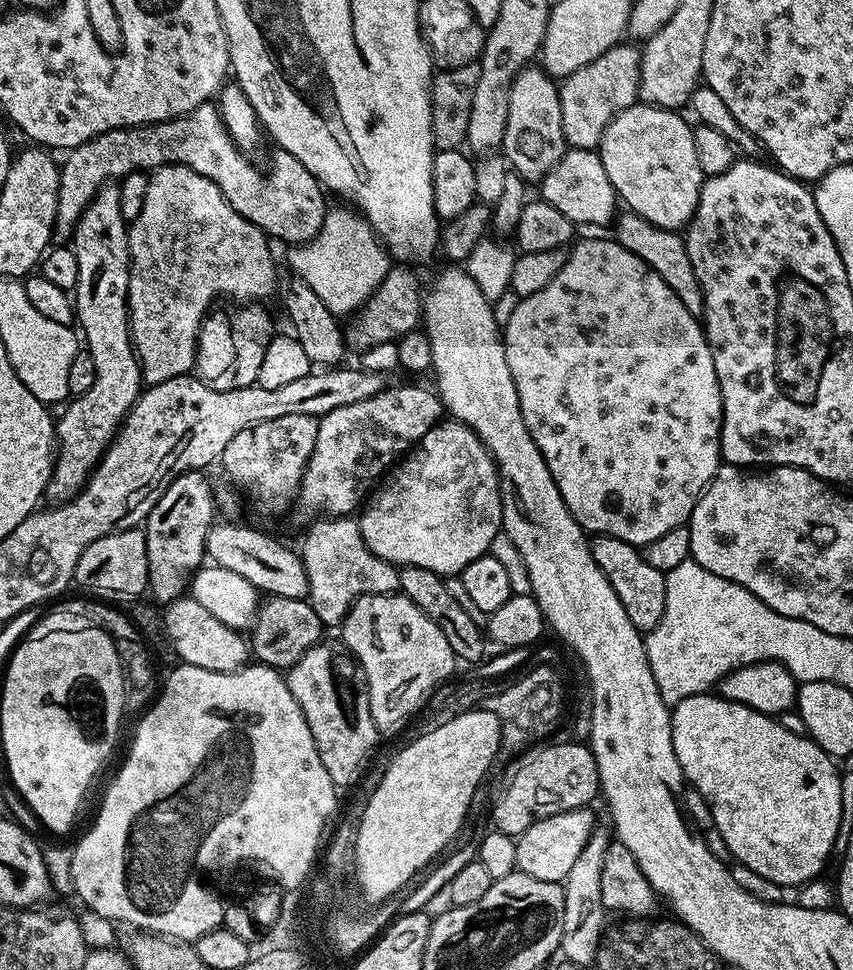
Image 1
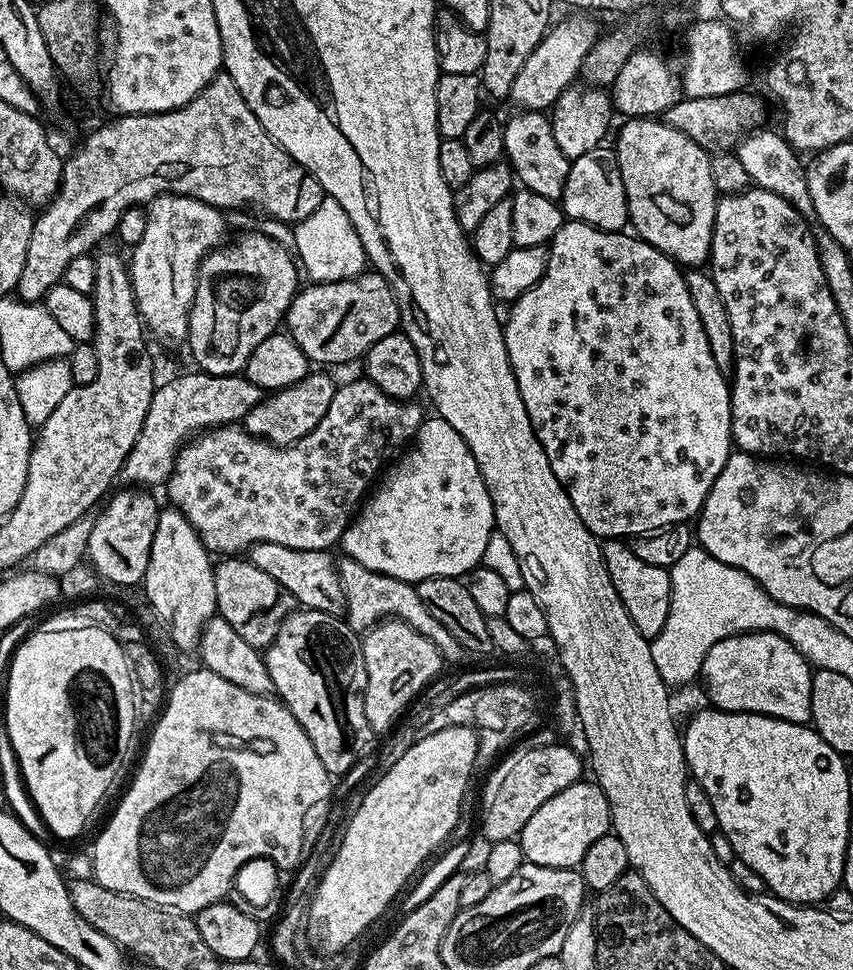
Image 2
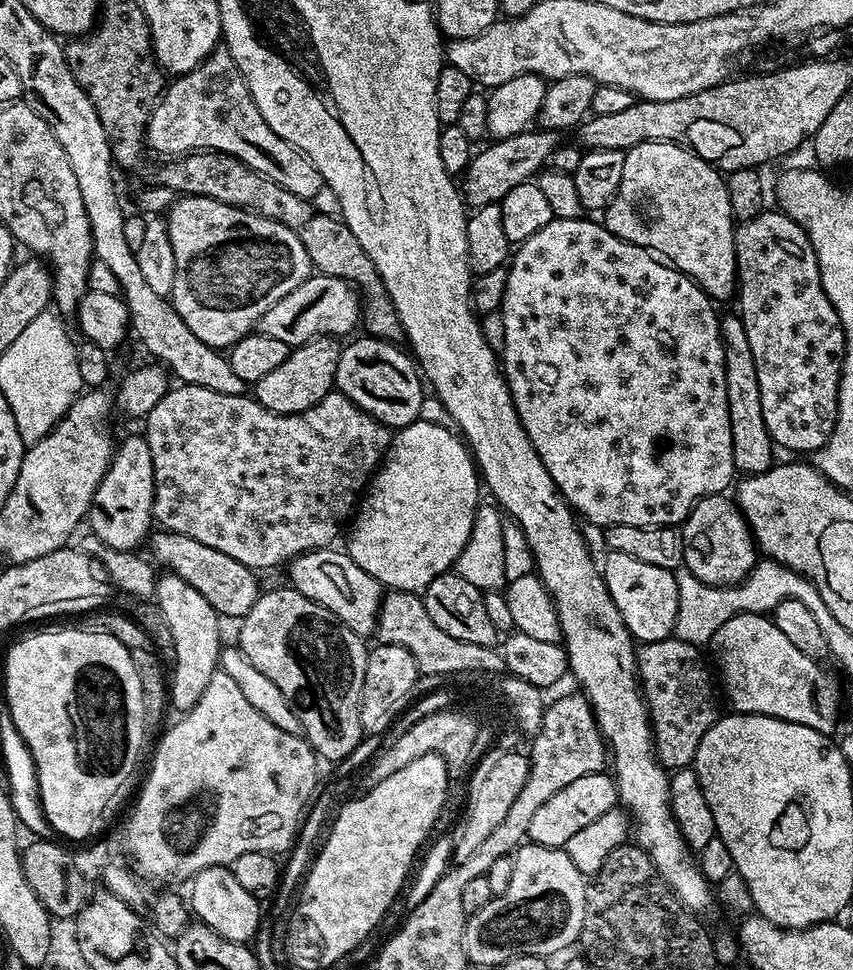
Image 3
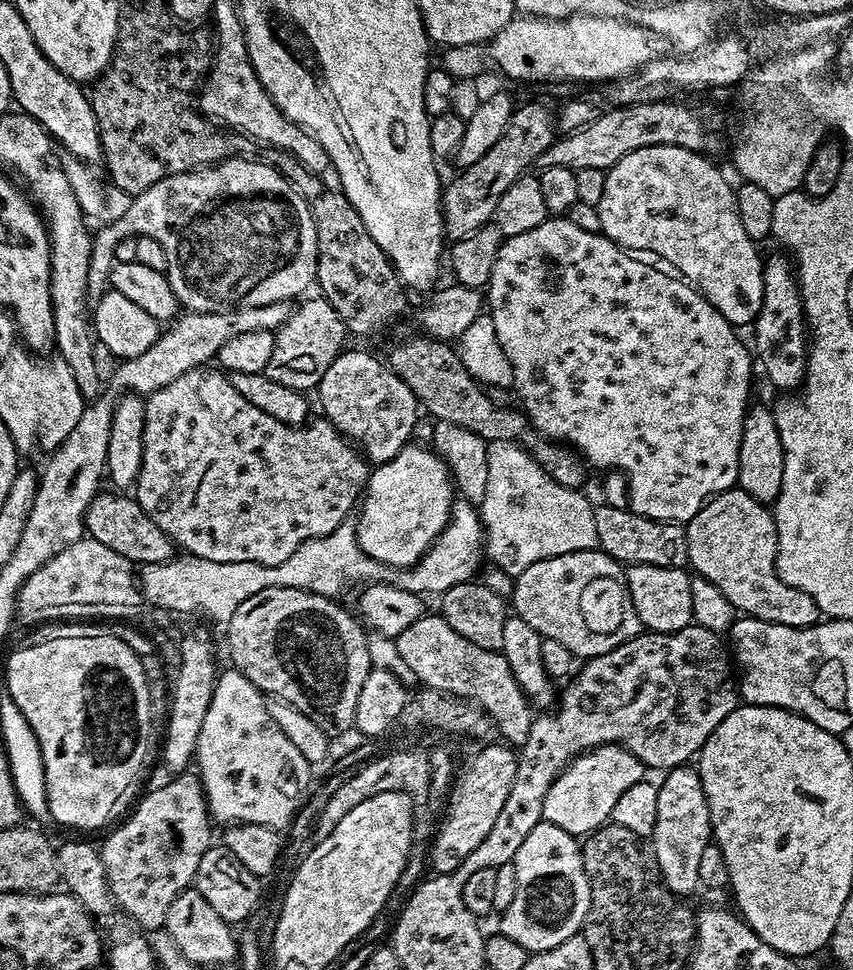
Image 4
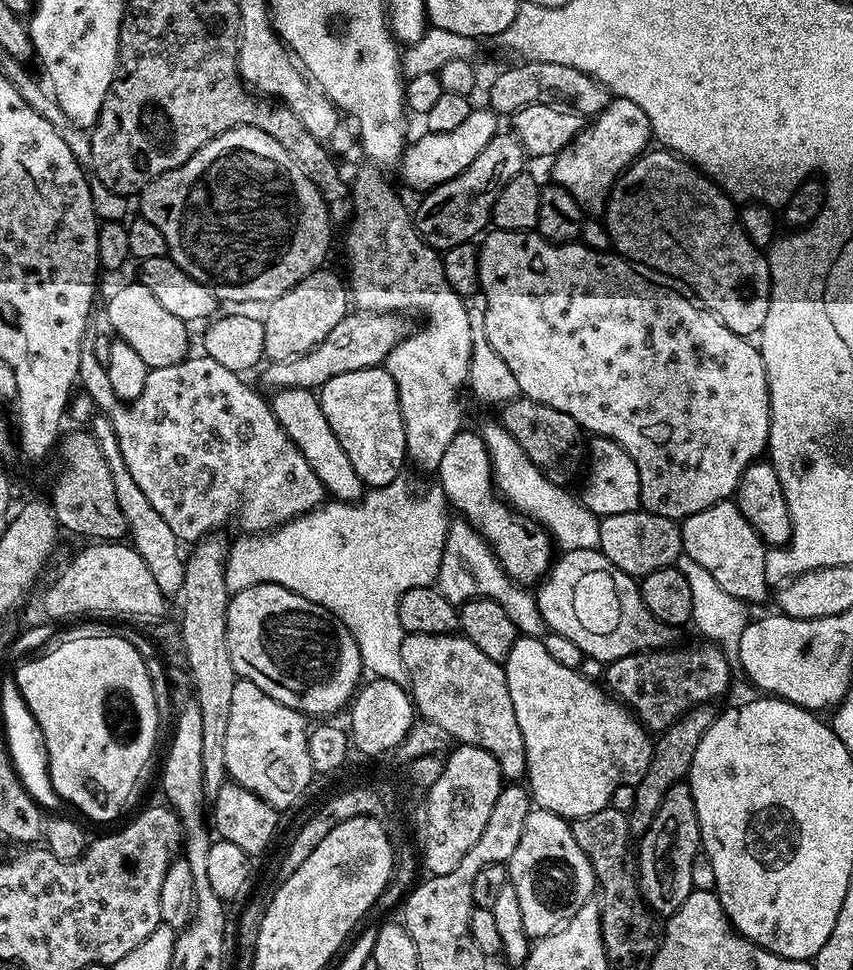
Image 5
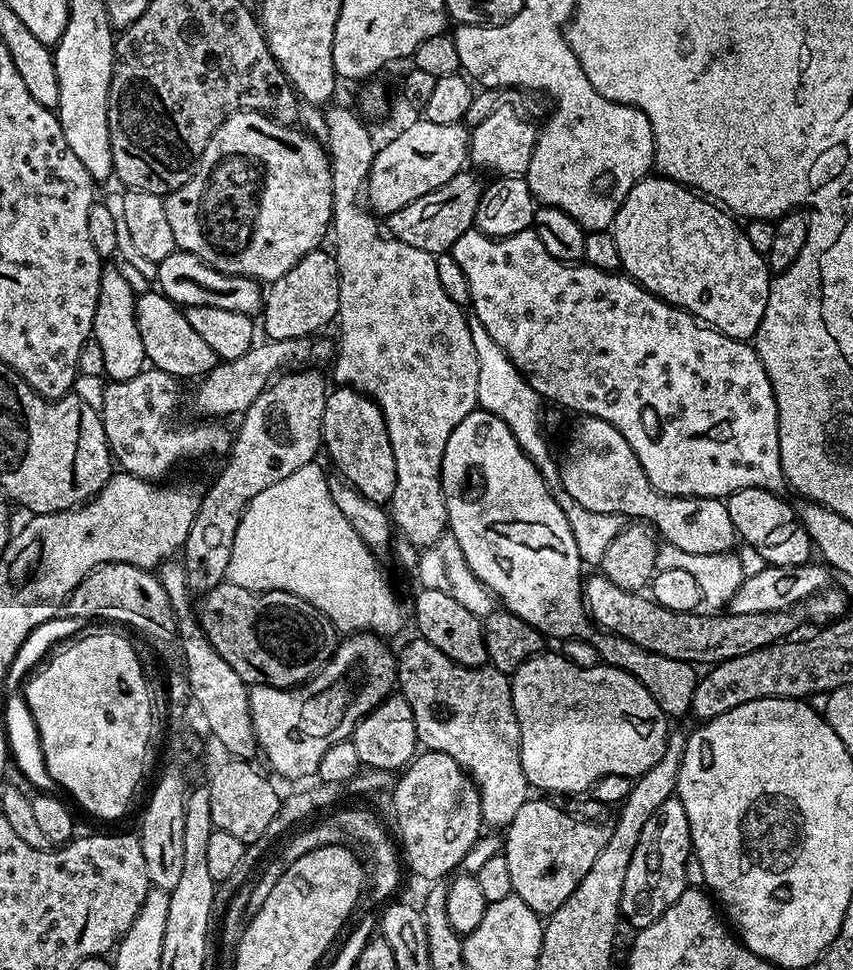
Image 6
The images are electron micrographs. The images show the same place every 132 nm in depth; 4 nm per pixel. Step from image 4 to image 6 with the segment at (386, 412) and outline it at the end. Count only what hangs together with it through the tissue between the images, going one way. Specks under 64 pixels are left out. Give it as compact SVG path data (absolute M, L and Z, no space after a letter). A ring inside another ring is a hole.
M336 386L326 398L326 410L322 418L323 447L339 475L358 494L370 498L376 504L387 505L394 494L396 467L394 449L390 447L390 434L382 418L382 410L368 396L347 386Z

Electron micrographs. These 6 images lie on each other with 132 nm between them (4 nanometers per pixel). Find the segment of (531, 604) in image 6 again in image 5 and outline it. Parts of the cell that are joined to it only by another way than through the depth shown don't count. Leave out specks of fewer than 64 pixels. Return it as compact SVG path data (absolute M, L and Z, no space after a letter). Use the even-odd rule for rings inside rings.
M462 430L454 438L454 442L450 442L450 447L446 450L446 455L442 457L440 463L438 483L442 486L449 505L455 511L457 508L458 511L456 512L468 520L487 541L509 578L515 580L520 586L532 586L543 577L554 559L554 541L537 520L533 520L532 517L526 516L523 512L513 508L511 504L505 502L498 495L492 478L492 463L488 457L488 451L483 438L475 431Z

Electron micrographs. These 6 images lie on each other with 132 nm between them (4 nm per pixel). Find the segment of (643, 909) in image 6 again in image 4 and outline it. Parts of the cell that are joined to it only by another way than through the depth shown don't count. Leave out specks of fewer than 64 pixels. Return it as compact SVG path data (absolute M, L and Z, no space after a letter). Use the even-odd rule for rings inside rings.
M681 766L667 769L663 773L664 781L658 784L658 814L656 825L650 837L650 855L656 859L656 865L660 871L660 878L664 885L678 898L688 898L692 891L700 888L698 878L698 861L702 859L702 850L712 840L712 823L710 822L710 810L706 802L706 794L702 790L702 778L699 771L692 766Z

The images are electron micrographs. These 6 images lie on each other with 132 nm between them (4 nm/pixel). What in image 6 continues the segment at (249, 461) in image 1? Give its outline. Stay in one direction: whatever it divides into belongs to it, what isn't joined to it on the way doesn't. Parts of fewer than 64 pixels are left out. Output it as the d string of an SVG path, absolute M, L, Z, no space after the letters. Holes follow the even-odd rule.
M317 250L308 252L301 260L294 262L282 278L271 281L262 296L262 332L268 340L285 340L312 336L319 328L337 319L340 303L340 279L338 262L331 251Z

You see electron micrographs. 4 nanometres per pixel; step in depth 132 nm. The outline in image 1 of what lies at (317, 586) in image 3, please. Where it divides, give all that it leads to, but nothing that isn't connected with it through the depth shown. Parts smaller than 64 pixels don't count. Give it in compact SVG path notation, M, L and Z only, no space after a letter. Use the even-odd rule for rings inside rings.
M240 522L213 523L208 531L206 556L217 568L234 570L234 574L246 578L257 593L281 596L282 598L305 599L308 595L308 579L304 563L300 561L299 551L279 544L272 536L259 532L256 528L243 528Z

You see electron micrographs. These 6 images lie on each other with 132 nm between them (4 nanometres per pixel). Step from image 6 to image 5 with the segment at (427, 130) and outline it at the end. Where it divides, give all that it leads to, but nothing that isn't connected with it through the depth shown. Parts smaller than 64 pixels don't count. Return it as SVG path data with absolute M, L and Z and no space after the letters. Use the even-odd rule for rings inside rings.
M476 106L455 130L449 130L447 134L425 131L424 136L418 137L413 144L411 141L405 147L404 155L398 161L401 178L410 187L420 188L419 190L431 190L442 182L450 182L450 178L462 174L462 170L466 170L466 166L470 166L470 162L474 162L474 158L482 154L486 142L490 142L490 138L494 138L497 134L496 123L498 117L491 108Z

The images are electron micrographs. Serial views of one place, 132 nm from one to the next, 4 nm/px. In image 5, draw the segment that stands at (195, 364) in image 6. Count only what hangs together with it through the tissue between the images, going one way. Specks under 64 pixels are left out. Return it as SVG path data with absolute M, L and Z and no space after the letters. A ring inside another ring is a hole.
M139 282L124 284L108 300L108 324L116 331L115 335L126 346L146 362L149 370L162 366L174 366L179 360L189 355L188 328L189 325L182 318L174 318L170 310L165 310L162 302L146 290L146 286Z

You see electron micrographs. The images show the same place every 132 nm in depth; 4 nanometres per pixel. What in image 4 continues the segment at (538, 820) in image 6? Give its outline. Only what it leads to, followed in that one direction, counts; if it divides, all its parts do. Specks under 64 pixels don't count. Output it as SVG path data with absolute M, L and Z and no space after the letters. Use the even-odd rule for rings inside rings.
M542 822L530 830L515 861L514 902L499 917L499 935L514 938L530 954L545 952L583 929L590 906L590 886L577 837L558 826Z

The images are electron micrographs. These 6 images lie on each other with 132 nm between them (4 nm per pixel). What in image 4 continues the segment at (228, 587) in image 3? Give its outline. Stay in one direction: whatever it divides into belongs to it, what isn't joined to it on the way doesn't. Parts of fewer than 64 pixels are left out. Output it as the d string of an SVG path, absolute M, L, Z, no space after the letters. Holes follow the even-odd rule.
M112 490L97 492L84 515L84 527L91 539L102 542L102 546L110 546L110 550L122 554L122 558L131 560L133 565L157 564L173 559L172 539L156 525L150 514L146 514L146 510L142 510L142 506L131 495L117 494Z

